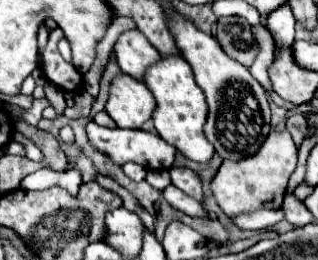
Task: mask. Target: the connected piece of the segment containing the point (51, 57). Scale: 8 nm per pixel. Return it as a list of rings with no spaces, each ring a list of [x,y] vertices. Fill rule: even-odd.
[[[56,27],[56,29],[52,29],[50,31],[50,35],[48,35],[48,45],[44,47],[44,51],[42,51],[42,61],[40,61],[40,71],[44,73],[44,77],[50,81],[50,83],[54,83],[54,85],[58,85],[60,89],[64,89],[64,91],[70,91],[70,93],[76,93],[76,91],[80,91],[82,87],[84,87],[84,83],[82,83],[82,75],[72,67],[72,63],[68,63],[68,61],[64,61],[62,59],[62,55],[58,53],[58,41],[62,39],[62,31],[60,31],[60,27]]]

